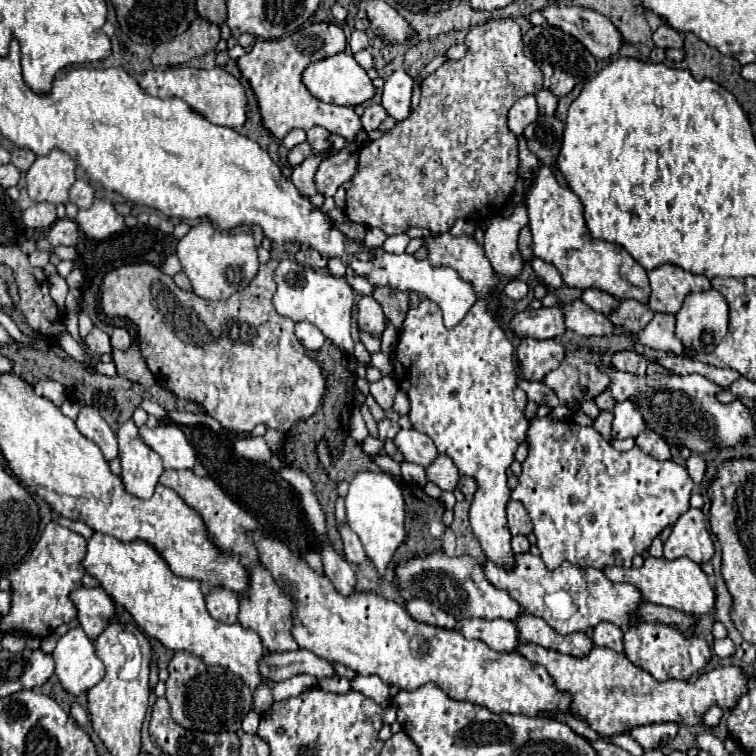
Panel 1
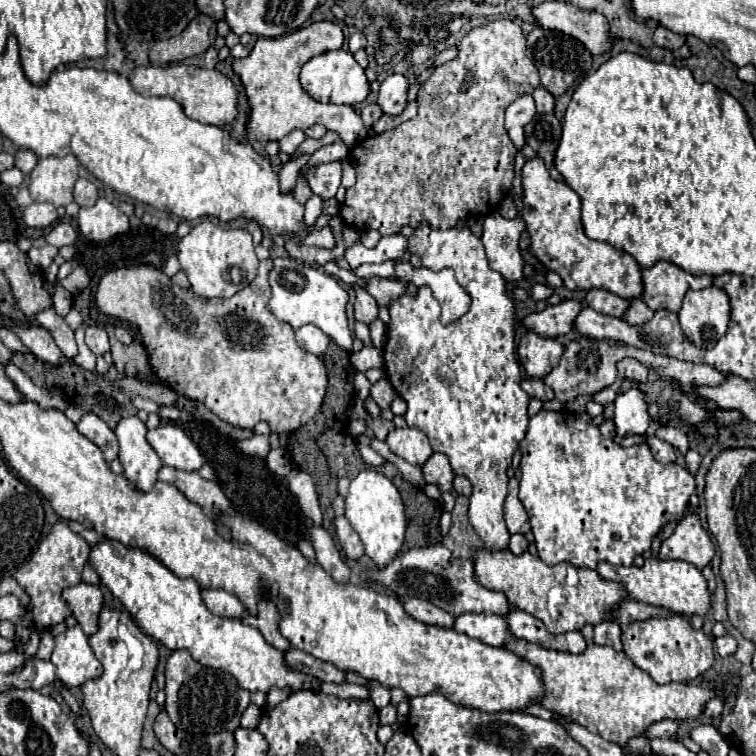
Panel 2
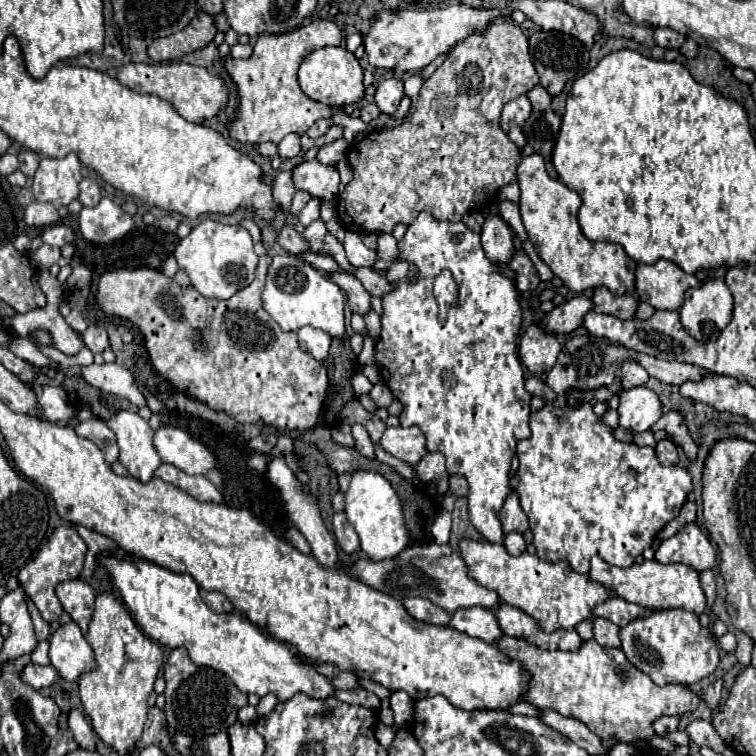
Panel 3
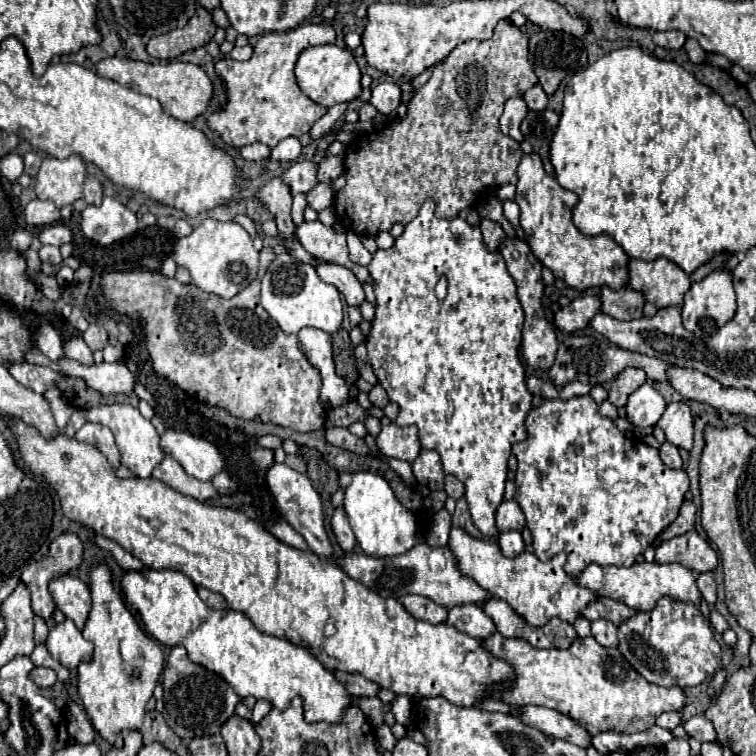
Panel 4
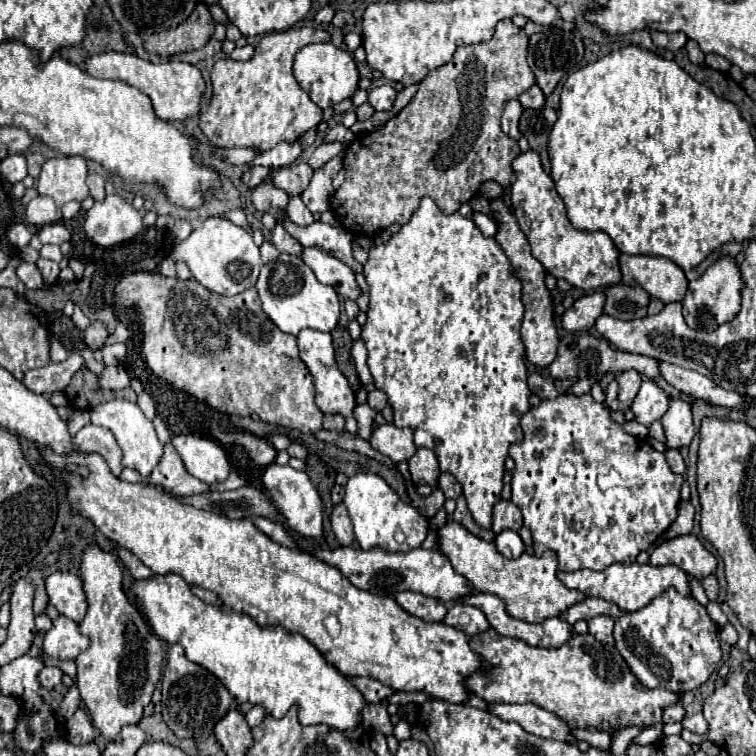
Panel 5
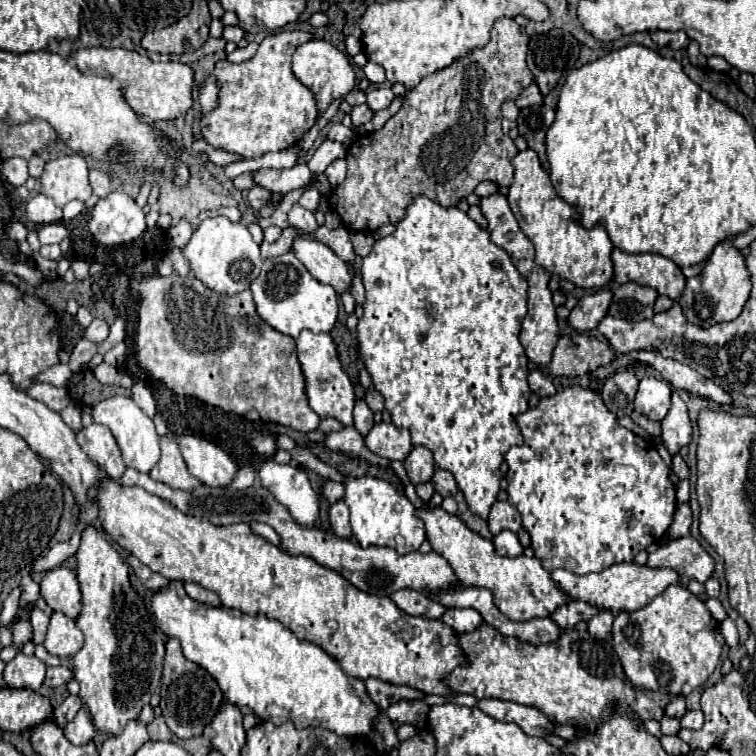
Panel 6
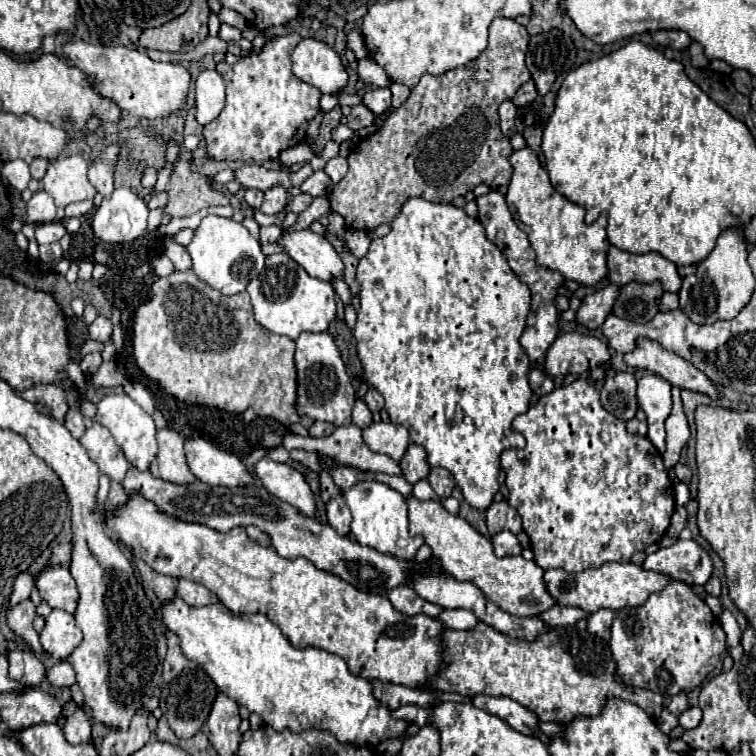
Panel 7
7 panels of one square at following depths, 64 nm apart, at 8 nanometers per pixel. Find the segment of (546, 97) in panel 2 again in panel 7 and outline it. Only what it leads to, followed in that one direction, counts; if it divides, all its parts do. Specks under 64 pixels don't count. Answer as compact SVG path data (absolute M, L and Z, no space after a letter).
M530 80L530 82L526 82L526 84L516 92L516 96L512 98L512 102L514 102L516 106L526 106L526 104L532 104L536 98L538 98L536 86L534 86L534 82Z

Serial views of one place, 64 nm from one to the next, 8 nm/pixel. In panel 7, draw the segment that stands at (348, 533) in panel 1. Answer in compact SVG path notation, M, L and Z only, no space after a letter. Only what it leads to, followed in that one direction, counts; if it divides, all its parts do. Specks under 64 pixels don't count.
M342 494L336 496L334 500L330 500L330 502L326 504L326 514L328 514L328 522L330 522L330 526L332 526L338 534L346 536L346 534L350 532L352 516L350 516L350 510L348 510L346 500L344 500Z

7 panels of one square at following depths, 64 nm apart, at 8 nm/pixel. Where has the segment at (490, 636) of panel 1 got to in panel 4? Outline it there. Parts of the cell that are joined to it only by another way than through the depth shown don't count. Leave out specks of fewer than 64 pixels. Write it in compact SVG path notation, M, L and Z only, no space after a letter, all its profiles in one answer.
M466 604L466 606L456 606L448 612L448 626L454 626L460 632L470 634L472 638L486 640L496 632L496 626L492 624L492 618L480 608L478 604Z

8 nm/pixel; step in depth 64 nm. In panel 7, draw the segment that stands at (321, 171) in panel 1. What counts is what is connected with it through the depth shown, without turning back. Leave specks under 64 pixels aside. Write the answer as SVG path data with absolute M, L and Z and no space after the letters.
M244 164L240 168L236 168L236 180L244 186L244 188L256 188L256 190L270 190L274 186L282 186L282 188L294 188L300 186L314 170L310 168L310 164L300 166L294 172L286 172L286 170L268 170L262 168L258 164Z

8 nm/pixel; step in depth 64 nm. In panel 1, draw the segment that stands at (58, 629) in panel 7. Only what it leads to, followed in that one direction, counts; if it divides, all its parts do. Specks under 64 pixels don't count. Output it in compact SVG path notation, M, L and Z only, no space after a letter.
M80 626L68 630L56 644L54 652L56 676L70 696L86 694L104 676L104 664L96 656L94 642Z

